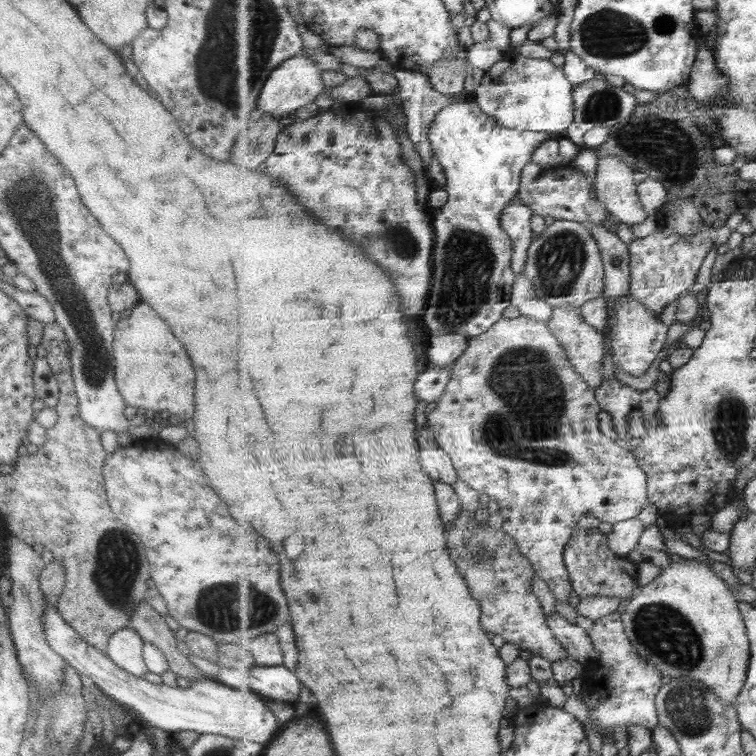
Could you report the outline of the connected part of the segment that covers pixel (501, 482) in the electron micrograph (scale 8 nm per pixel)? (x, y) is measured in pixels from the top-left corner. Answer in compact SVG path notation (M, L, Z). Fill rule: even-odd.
M519 316L517 318L503 318L496 322L486 333L479 336L469 337L469 348L461 354L451 367L451 381L443 392L442 397L436 402L436 408L427 416L429 429L433 431L439 441L439 447L447 451L453 459L459 479L467 486L473 488L478 494L485 493L499 504L500 513L503 517L503 529L518 542L522 553L535 567L536 575L544 579L550 591L555 596L556 603L568 604L569 594L574 591L573 582L570 579L570 571L567 570L565 552L574 536L575 529L579 528L579 521L587 514L595 515L603 522L617 524L624 520L631 520L641 514L641 510L650 503L648 494L648 476L646 471L639 466L638 459L630 447L621 447L615 443L615 439L608 438L599 428L599 412L602 406L596 398L596 391L583 379L583 374L575 370L566 348L559 342L554 331L548 323L539 322L538 319Z

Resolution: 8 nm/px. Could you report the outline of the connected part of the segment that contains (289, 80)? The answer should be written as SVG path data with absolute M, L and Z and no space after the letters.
M304 49L297 56L289 58L271 72L263 92L258 100L258 110L273 116L275 119L294 115L299 108L311 103L323 103L326 83L323 80L323 68L311 54Z

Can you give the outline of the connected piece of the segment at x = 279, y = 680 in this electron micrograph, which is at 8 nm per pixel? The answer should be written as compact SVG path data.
M284 664L252 669L251 690L262 698L294 704L303 690L301 683L296 673Z

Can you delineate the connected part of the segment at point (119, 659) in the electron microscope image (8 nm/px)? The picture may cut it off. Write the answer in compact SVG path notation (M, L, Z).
M129 626L115 631L108 639L105 655L129 674L143 677L148 672L142 659L143 642Z

